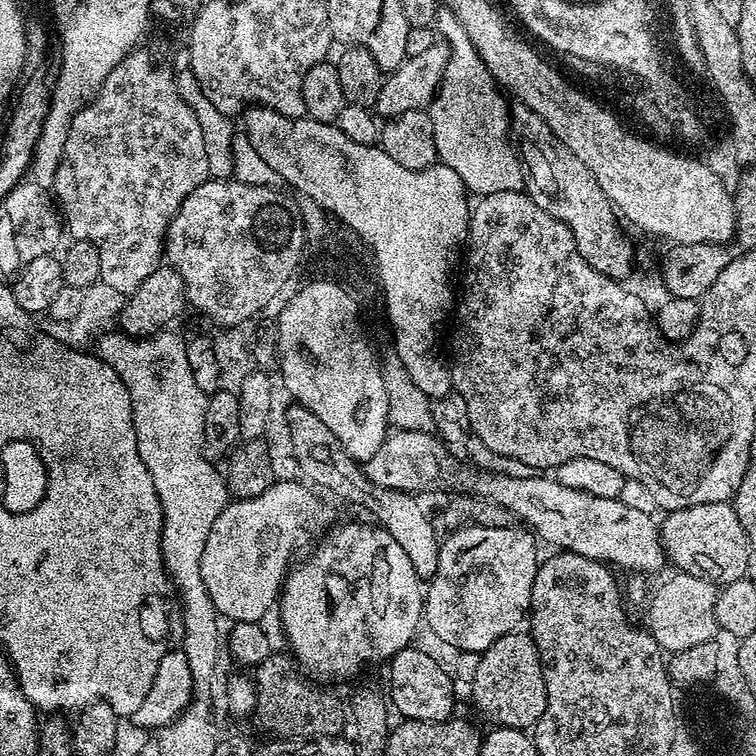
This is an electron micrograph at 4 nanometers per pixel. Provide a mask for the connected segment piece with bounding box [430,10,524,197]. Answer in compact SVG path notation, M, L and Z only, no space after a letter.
M439 12L434 28L451 52L444 80L430 103L439 163L454 170L465 189L469 193L476 192L477 197L499 192L524 192L524 169L517 153L508 149L509 117L492 116L504 104L496 81L482 62L474 42L470 42L470 34L462 30L462 24L452 12Z

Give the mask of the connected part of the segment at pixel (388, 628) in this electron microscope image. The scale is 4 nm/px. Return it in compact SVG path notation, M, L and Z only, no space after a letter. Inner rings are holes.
M348 524L305 564L298 564L284 582L278 611L284 623L284 636L292 647L291 655L305 673L325 676L328 680L348 680L367 664L391 661L396 653L413 643L416 627L424 614L425 593L414 566L410 566L410 558L406 558L406 550L394 542L387 528Z

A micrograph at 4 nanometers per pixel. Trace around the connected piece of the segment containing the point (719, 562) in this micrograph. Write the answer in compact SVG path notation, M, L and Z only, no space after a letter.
M731 503L690 506L686 510L667 513L663 518L660 538L664 542L667 559L671 563L673 560L679 571L691 576L703 576L717 586L747 577L748 539Z

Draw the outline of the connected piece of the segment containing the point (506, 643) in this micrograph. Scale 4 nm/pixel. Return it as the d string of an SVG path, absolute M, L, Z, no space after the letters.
M522 630L504 635L479 655L470 688L472 698L480 710L498 710L505 727L528 730L545 712L546 690L540 655L531 635Z

